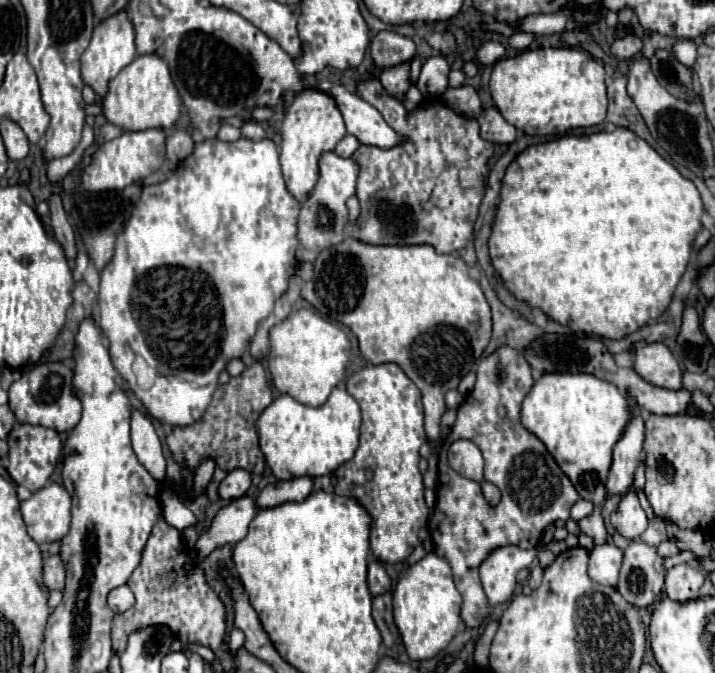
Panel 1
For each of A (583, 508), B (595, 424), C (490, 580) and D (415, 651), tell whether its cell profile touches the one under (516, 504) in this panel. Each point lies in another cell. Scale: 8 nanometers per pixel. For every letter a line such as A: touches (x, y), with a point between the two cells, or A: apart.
A: touches (571, 507)
B: touches (544, 444)
C: touches (488, 555)
D: touches (453, 582)

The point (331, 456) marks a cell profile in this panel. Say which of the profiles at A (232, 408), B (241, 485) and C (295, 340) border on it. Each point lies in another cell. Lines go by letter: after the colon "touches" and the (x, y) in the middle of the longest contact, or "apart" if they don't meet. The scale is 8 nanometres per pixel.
A: touches (258, 432)
B: apart
C: touches (305, 403)

